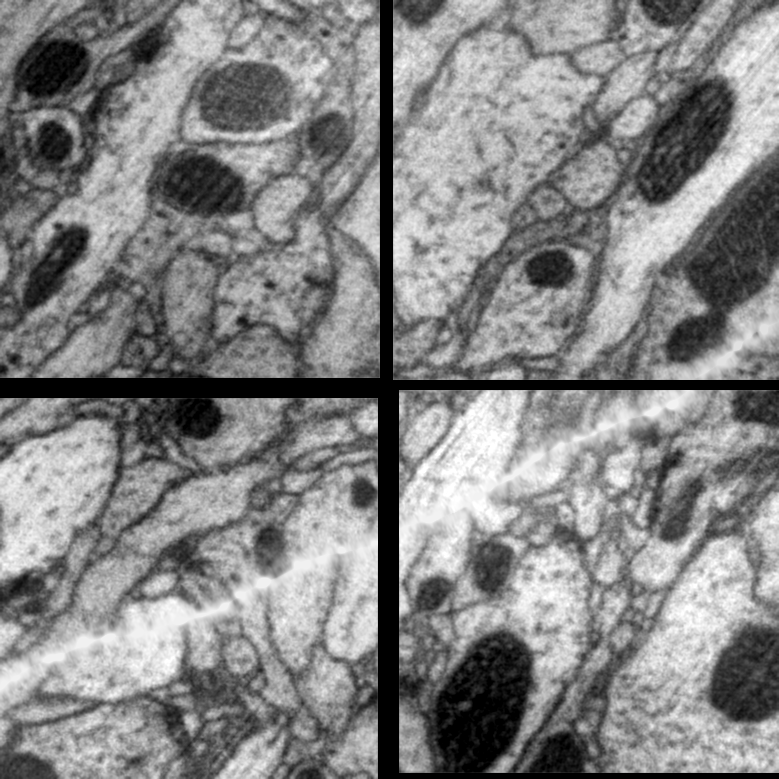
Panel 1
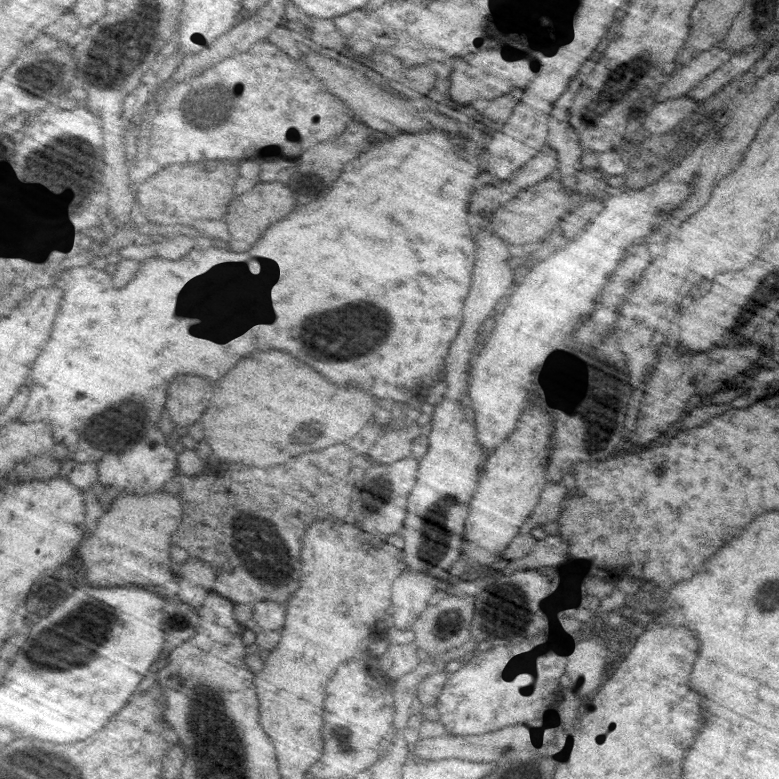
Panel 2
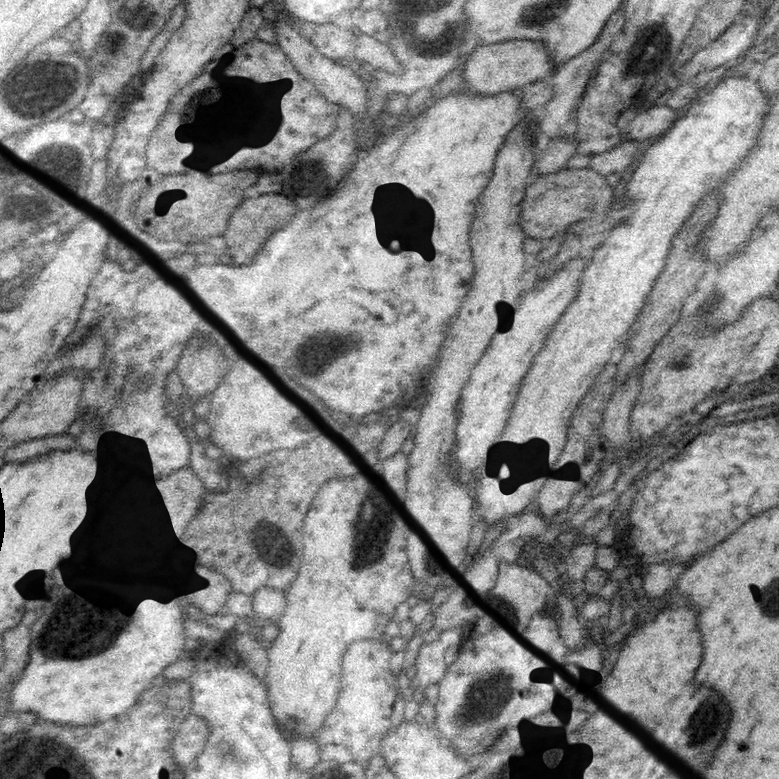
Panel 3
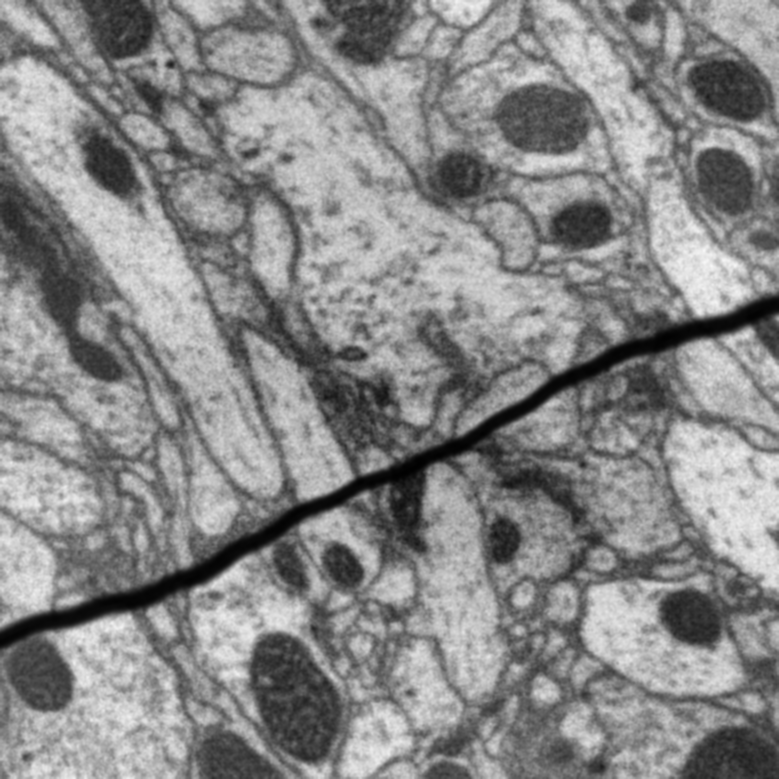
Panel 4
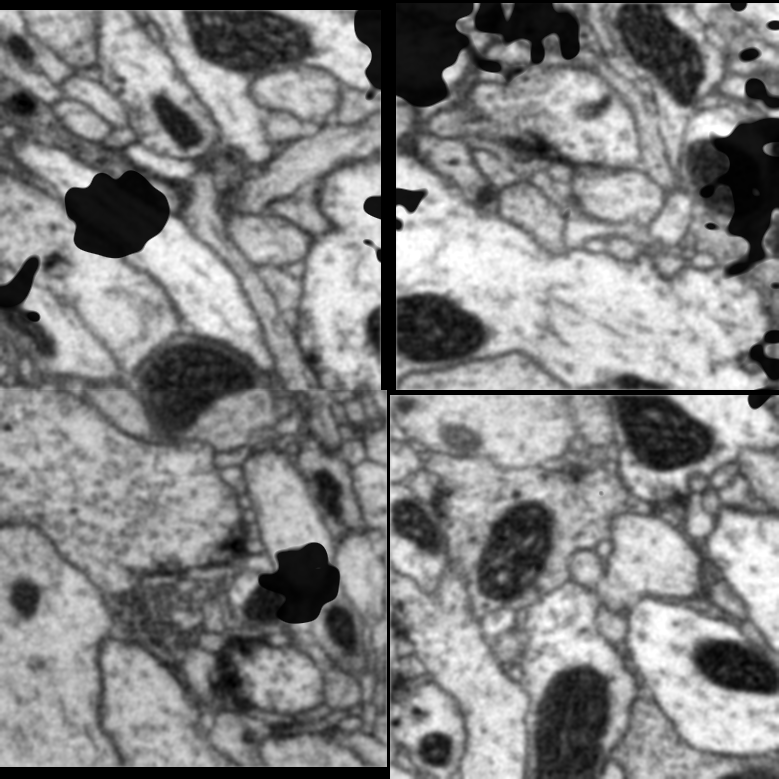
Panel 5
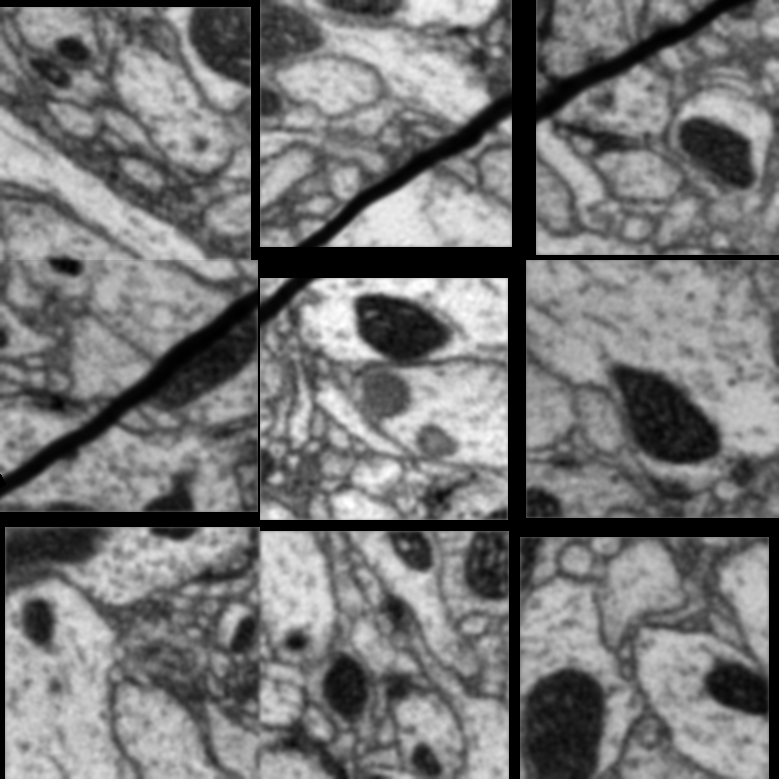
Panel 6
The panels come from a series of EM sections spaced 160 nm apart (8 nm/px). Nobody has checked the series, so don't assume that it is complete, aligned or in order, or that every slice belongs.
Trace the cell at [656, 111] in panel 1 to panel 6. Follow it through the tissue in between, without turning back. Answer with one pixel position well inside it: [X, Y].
[82, 123]

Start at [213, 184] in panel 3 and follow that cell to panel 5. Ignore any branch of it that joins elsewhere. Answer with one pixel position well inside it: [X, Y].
[618, 196]

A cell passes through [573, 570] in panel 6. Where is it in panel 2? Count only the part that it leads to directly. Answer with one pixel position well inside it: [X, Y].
[195, 578]

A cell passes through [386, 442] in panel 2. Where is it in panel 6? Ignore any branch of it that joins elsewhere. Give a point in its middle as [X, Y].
[376, 476]

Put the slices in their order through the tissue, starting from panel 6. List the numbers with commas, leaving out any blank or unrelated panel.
6, 5, 2, 3, 4, 1

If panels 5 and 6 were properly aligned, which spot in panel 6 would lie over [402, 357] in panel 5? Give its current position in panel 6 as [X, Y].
[375, 358]

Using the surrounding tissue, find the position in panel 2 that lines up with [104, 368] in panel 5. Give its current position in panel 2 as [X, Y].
[665, 358]

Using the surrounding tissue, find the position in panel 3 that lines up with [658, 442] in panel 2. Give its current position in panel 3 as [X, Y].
[650, 451]

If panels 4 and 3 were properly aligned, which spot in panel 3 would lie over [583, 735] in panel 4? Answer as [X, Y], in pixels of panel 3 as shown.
[196, 738]

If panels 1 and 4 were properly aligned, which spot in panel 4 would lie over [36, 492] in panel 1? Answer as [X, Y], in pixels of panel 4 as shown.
[732, 477]

